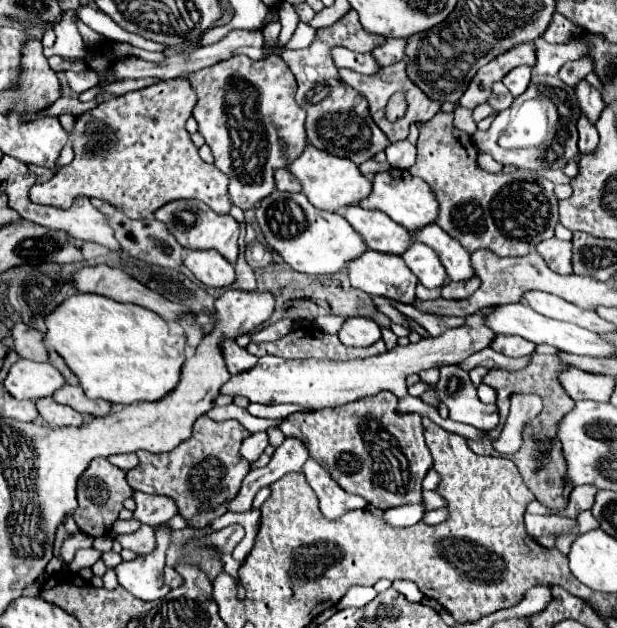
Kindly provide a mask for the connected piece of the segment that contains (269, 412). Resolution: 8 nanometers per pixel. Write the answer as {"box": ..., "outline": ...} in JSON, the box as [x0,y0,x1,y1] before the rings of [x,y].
{"box":[247,403,311,419],"outline":[[[251,403],[247,407],[247,411],[255,417],[261,417],[261,419],[279,419],[279,417],[287,417],[291,413],[309,413],[311,409],[307,407],[301,407],[301,405],[275,405],[275,407],[263,407],[263,405],[255,405]]]}

